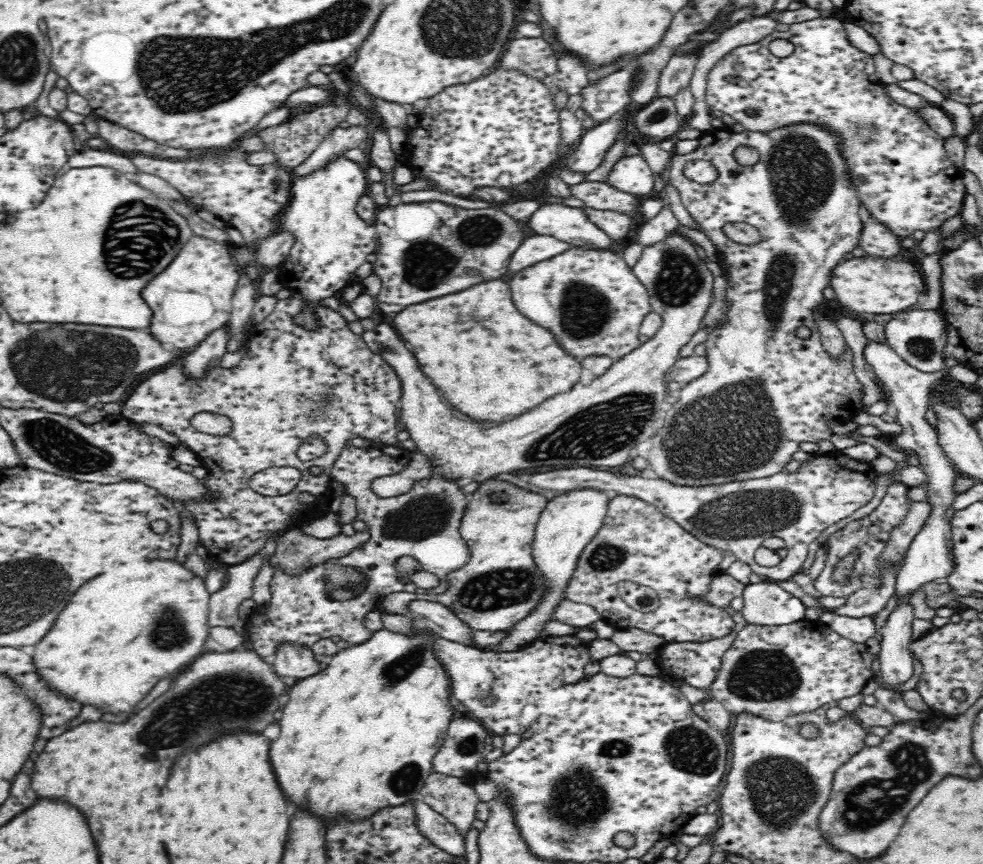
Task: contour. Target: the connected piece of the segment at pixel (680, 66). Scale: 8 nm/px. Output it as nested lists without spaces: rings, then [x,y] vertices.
[[[697,52],[688,56],[672,56],[660,71],[656,96],[674,97],[680,90],[689,88],[697,60]]]

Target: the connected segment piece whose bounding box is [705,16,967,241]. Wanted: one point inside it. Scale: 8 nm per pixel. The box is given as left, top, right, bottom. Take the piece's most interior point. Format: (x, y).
(909, 183)

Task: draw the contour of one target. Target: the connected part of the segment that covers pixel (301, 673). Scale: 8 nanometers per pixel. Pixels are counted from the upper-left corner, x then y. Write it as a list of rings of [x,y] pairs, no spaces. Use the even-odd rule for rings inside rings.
[[[278,643],[270,660],[276,673],[291,682],[312,676],[320,670],[314,651],[300,643]]]

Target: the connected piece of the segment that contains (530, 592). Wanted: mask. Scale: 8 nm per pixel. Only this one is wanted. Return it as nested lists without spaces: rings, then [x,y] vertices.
[[[486,480],[478,489],[468,495],[469,502],[465,508],[460,524],[460,534],[468,543],[470,560],[462,568],[448,574],[448,590],[444,594],[412,594],[412,592],[392,592],[379,600],[377,609],[390,616],[407,616],[410,613],[410,603],[414,600],[430,600],[441,602],[443,606],[450,608],[466,624],[474,630],[509,630],[516,626],[520,620],[528,618],[542,604],[548,583],[536,568],[536,561],[532,555],[532,542],[536,534],[536,524],[544,508],[548,504],[548,498],[542,492],[522,488],[510,481]]]

